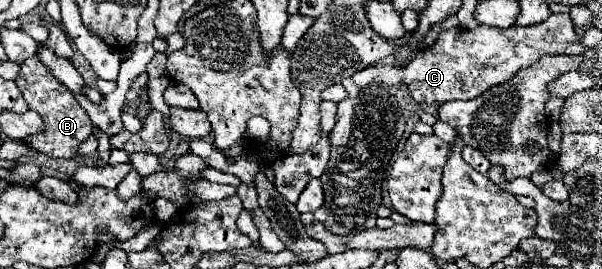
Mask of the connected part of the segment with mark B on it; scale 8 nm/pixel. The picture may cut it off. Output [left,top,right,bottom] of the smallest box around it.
[16,56,92,158]

